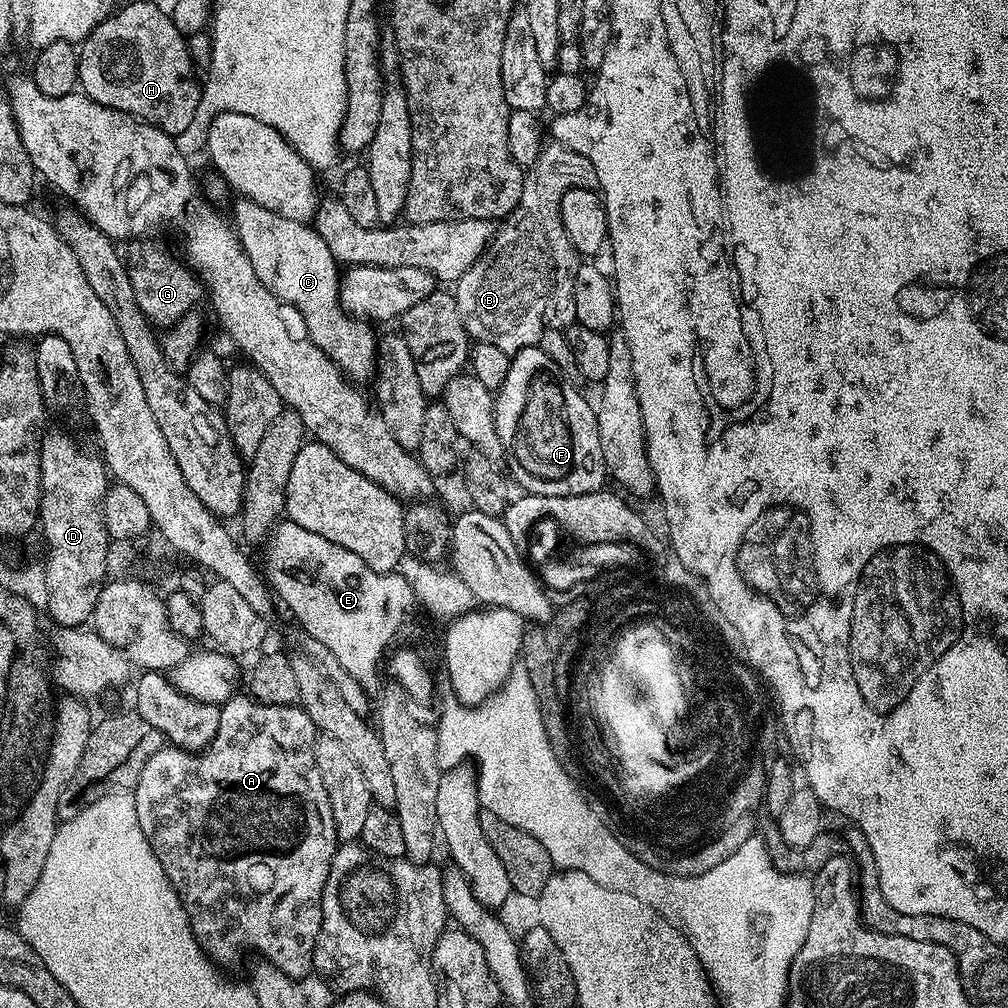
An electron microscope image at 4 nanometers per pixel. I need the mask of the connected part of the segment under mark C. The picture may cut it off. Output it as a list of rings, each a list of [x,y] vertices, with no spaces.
[[[240,198],[235,202],[230,220],[262,286],[302,314],[314,346],[327,354],[349,380],[371,381],[376,371],[378,336],[372,333],[371,323],[349,316],[341,306],[342,276],[339,271],[336,273],[338,262],[330,254],[330,246],[303,220],[282,218],[280,212],[266,210],[253,200]]]

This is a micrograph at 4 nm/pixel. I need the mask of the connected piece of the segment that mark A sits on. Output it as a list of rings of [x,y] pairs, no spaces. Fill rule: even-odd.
[[[237,694],[220,705],[218,734],[214,734],[202,751],[175,746],[160,748],[158,754],[154,754],[150,762],[142,766],[142,774],[134,781],[138,826],[142,826],[142,834],[146,834],[158,862],[162,862],[162,870],[186,910],[192,933],[196,935],[201,950],[217,965],[234,963],[249,948],[257,952],[260,960],[269,960],[278,966],[278,970],[282,970],[282,974],[291,980],[303,981],[303,976],[313,971],[312,951],[322,926],[322,890],[326,886],[330,862],[338,847],[334,814],[330,814],[330,798],[326,798],[326,786],[322,782],[322,774],[318,774],[318,762],[314,762],[317,735],[314,722],[310,722],[303,708],[296,704],[261,704],[253,700],[251,695]]]

